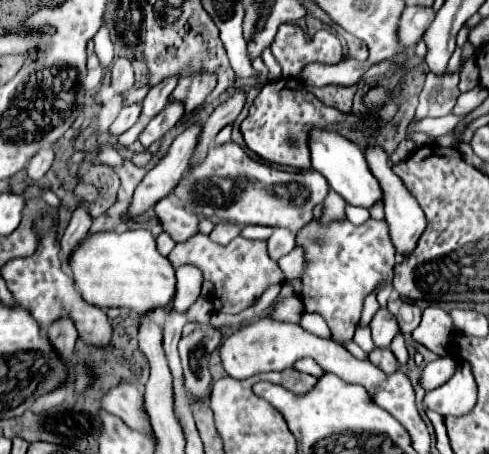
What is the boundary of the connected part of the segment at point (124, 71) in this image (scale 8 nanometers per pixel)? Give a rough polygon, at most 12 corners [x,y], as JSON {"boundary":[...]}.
{"boundary":[[114,59],[110,85],[126,93],[134,85],[132,63]]}

